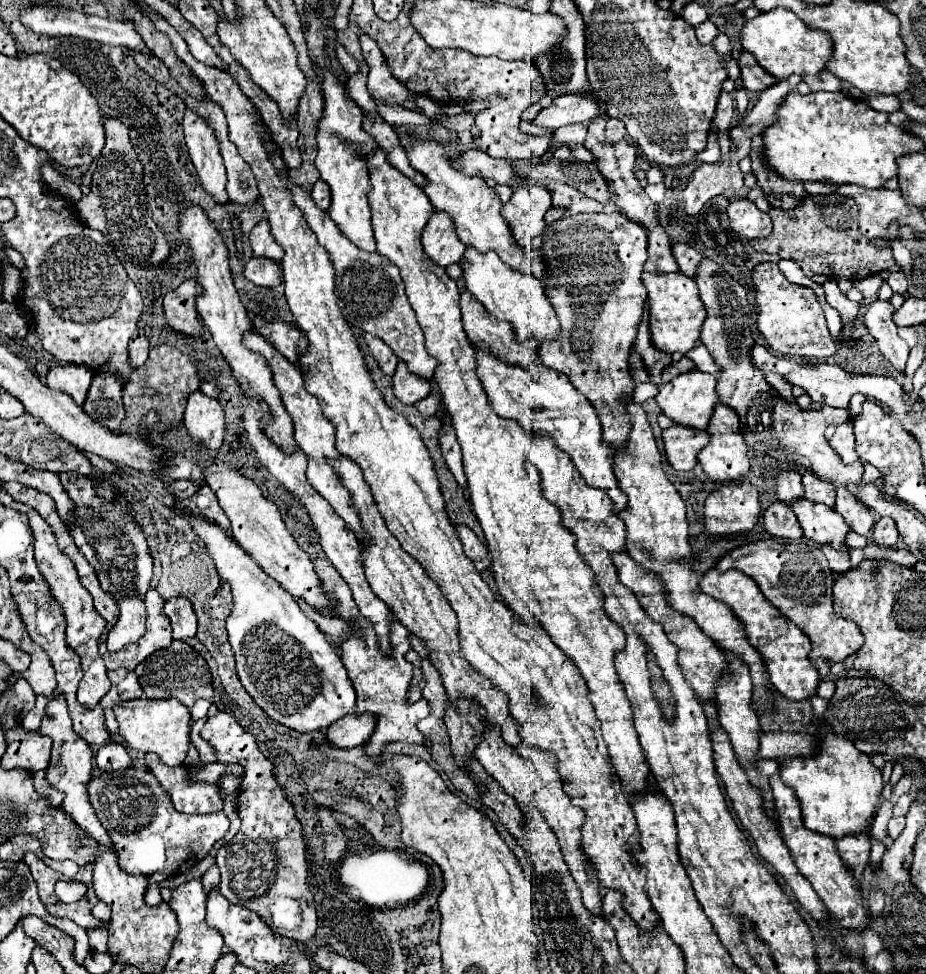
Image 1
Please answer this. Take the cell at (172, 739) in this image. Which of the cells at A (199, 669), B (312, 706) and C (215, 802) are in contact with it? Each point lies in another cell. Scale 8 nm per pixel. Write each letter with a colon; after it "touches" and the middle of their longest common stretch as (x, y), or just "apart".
A: touches (169, 698)
B: apart
C: touches (162, 760)

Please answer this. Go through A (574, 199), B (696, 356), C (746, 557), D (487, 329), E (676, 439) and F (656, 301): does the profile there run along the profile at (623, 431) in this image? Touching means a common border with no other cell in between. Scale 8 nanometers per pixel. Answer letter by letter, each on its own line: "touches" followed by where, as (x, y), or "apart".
A: touches (587, 212)
B: apart
C: apart
D: touches (537, 352)
E: apart
F: touches (645, 287)

